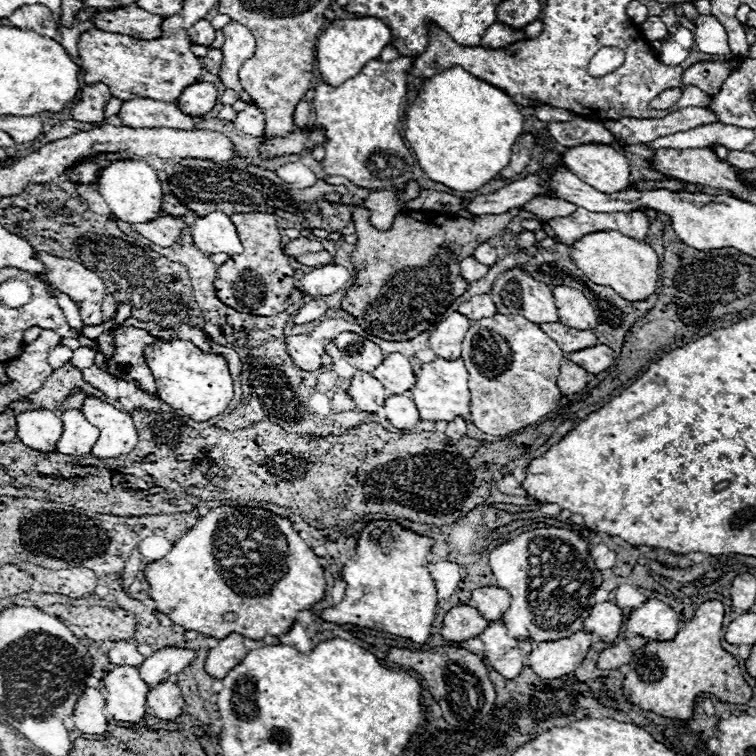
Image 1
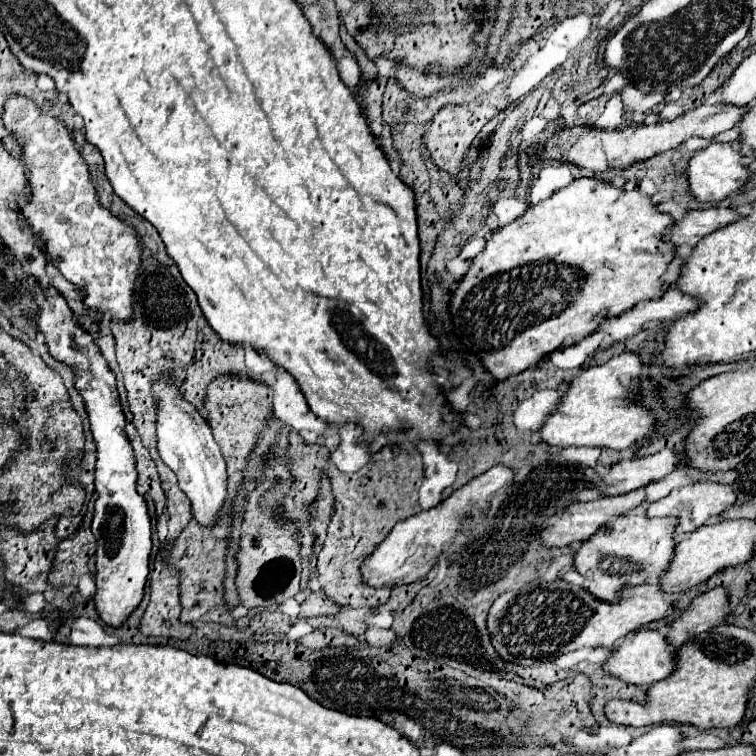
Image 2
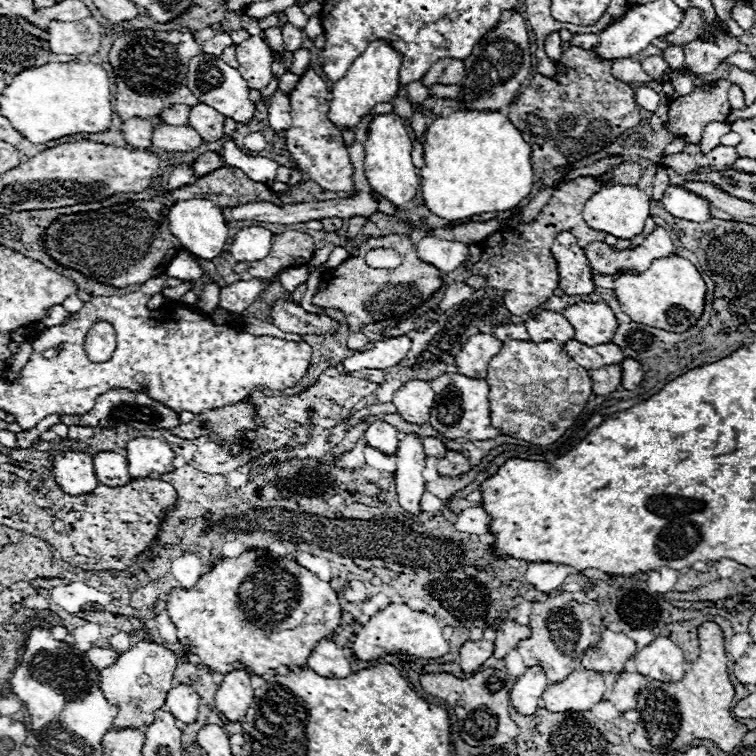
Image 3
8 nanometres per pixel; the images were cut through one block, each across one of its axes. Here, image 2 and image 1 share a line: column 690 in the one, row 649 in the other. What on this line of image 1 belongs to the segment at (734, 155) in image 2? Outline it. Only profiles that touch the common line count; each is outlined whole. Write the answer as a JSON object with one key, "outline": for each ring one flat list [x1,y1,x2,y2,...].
{"outline":[[164,646,156,650,152,656,148,656,138,668,140,678,152,686,160,680,168,680,170,676,182,672,190,662,196,658,196,650,190,648,178,648,178,646]]}

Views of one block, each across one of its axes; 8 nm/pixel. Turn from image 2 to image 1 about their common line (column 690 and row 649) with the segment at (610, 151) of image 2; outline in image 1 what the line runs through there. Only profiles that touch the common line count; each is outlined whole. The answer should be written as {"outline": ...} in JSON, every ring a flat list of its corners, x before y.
{"outline":[[128,640,116,642,114,648,108,652,108,658,112,664,132,664,132,666,140,666,140,660,144,660,144,656,136,650,136,644]]}

